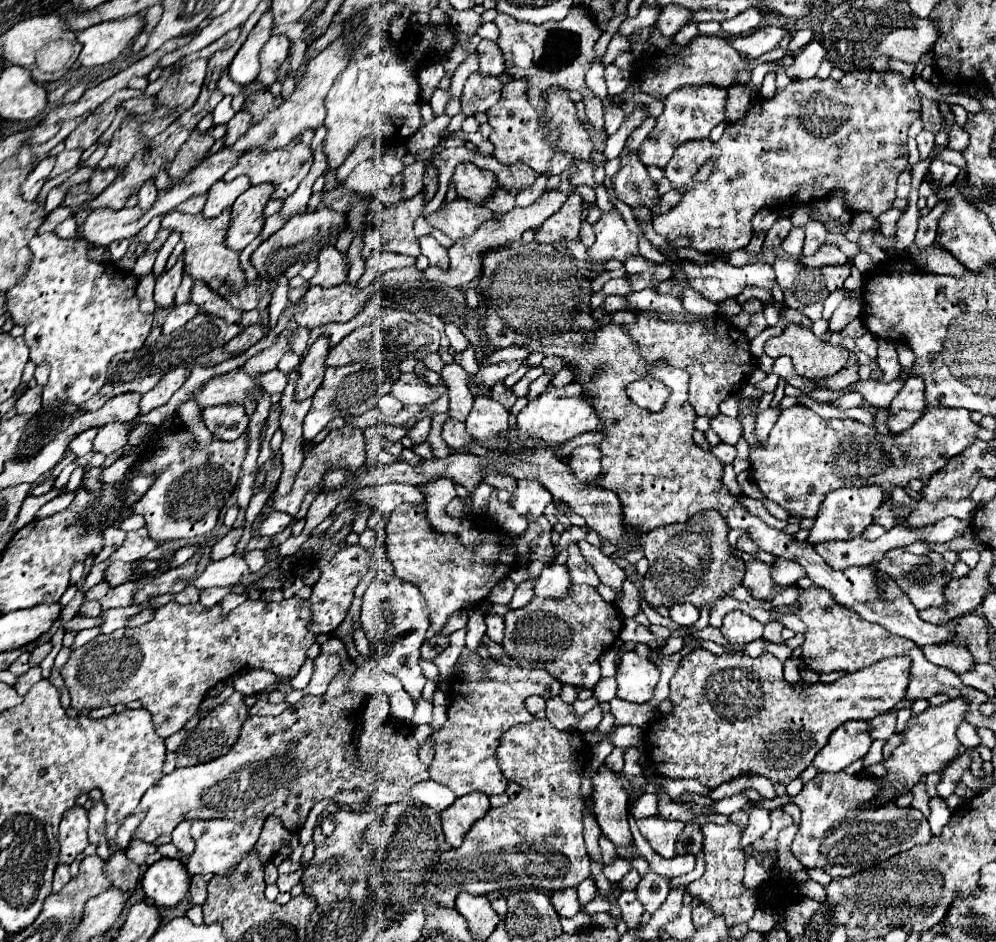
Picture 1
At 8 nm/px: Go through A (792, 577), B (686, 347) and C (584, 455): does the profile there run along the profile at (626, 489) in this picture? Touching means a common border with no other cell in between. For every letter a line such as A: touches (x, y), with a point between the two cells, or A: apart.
A: touches (795, 561)
B: touches (665, 363)
C: touches (600, 464)

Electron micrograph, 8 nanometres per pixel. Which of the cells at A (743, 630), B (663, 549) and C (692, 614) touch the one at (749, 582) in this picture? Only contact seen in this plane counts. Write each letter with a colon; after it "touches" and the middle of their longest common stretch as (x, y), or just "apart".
A: apart
B: touches (744, 574)
C: apart

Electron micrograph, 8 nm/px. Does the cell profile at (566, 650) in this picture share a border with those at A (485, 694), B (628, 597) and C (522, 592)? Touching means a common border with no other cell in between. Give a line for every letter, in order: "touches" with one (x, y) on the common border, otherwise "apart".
A: touches (540, 668)
B: touches (619, 611)
C: touches (523, 606)

